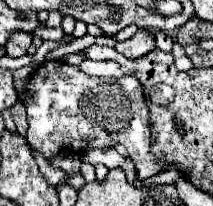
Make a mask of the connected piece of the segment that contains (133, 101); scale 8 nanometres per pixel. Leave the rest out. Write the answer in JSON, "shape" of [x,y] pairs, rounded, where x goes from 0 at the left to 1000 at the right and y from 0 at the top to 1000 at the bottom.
{"shape":[[[207,301],[141,369],[141,476],[122,485],[131,660],[122,680],[216,757],[272,748],[291,718],[394,738],[423,718],[516,718],[573,699],[657,854],[685,874],[742,845],[770,806],[704,738],[704,553],[676,447],[629,369],[451,379],[394,359],[310,301]]]}

